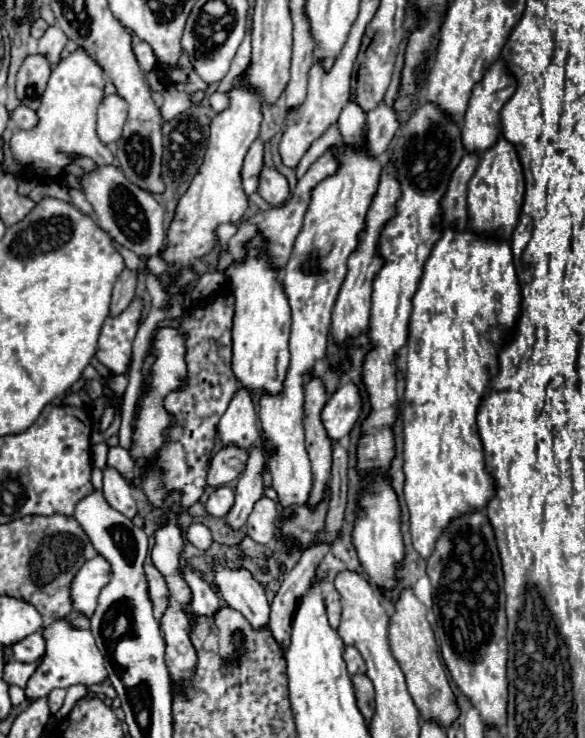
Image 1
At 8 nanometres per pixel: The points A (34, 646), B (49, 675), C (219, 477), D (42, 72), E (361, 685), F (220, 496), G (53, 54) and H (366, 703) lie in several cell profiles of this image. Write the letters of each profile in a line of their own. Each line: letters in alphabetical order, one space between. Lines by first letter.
A
B
C
D
E H
F
G

